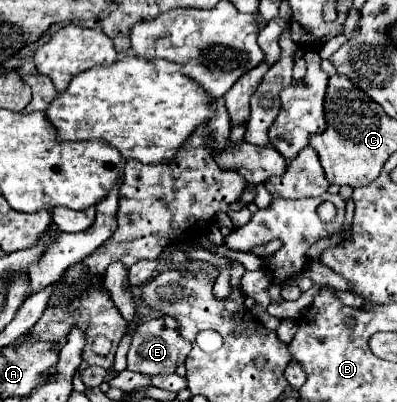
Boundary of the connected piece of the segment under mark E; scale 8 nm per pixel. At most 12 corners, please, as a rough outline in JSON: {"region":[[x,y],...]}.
{"region":[[163,319],[133,331],[127,369],[174,373],[191,347]]}

